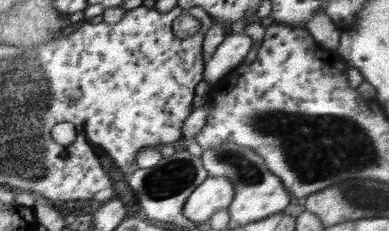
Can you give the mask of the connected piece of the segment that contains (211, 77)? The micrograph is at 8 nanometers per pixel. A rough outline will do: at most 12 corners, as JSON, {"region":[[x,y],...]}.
{"region":[[246,34],[227,35],[205,62],[202,80],[217,83],[253,46]]}

